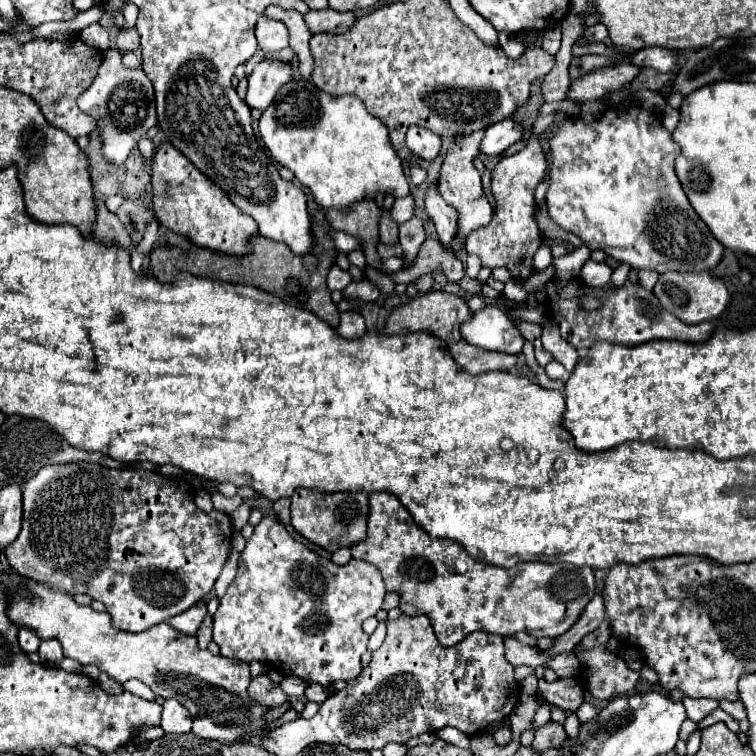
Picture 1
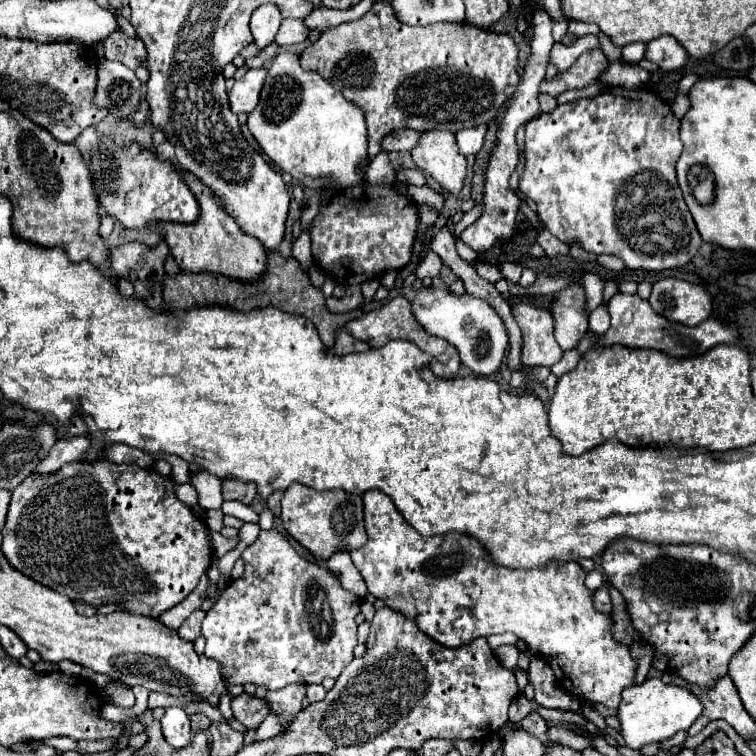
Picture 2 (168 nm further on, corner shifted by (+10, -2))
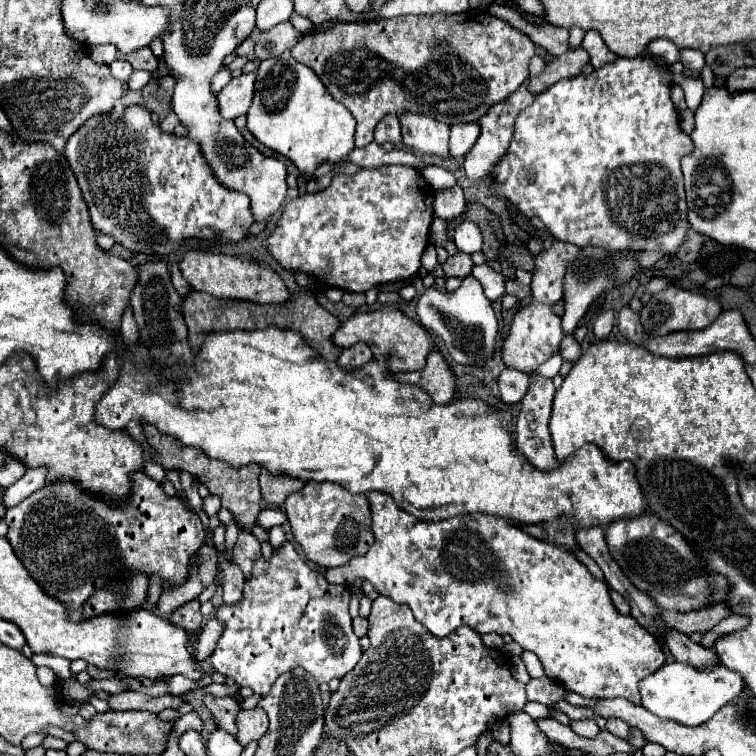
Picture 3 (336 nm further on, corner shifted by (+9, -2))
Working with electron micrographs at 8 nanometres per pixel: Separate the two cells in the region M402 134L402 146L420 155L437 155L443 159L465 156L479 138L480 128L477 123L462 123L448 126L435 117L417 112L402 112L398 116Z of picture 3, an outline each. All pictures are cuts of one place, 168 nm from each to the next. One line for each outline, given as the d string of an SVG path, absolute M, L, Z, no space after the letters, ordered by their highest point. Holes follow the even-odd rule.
M402 112L398 116L402 146L420 155L437 155L448 159L450 127L435 117L417 112Z
M462 123L450 126L448 152L450 157L465 156L479 138L480 128L477 123Z

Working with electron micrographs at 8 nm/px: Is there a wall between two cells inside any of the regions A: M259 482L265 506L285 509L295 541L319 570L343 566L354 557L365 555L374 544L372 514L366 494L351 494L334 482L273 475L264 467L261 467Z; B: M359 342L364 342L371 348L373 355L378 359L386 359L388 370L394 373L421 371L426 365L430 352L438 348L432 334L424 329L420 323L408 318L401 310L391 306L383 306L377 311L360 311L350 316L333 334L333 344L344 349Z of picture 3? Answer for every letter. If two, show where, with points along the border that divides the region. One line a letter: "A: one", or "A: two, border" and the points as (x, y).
A: two, border (306, 481), (297, 491), (292, 492), (284, 500), (283, 507)
B: one

